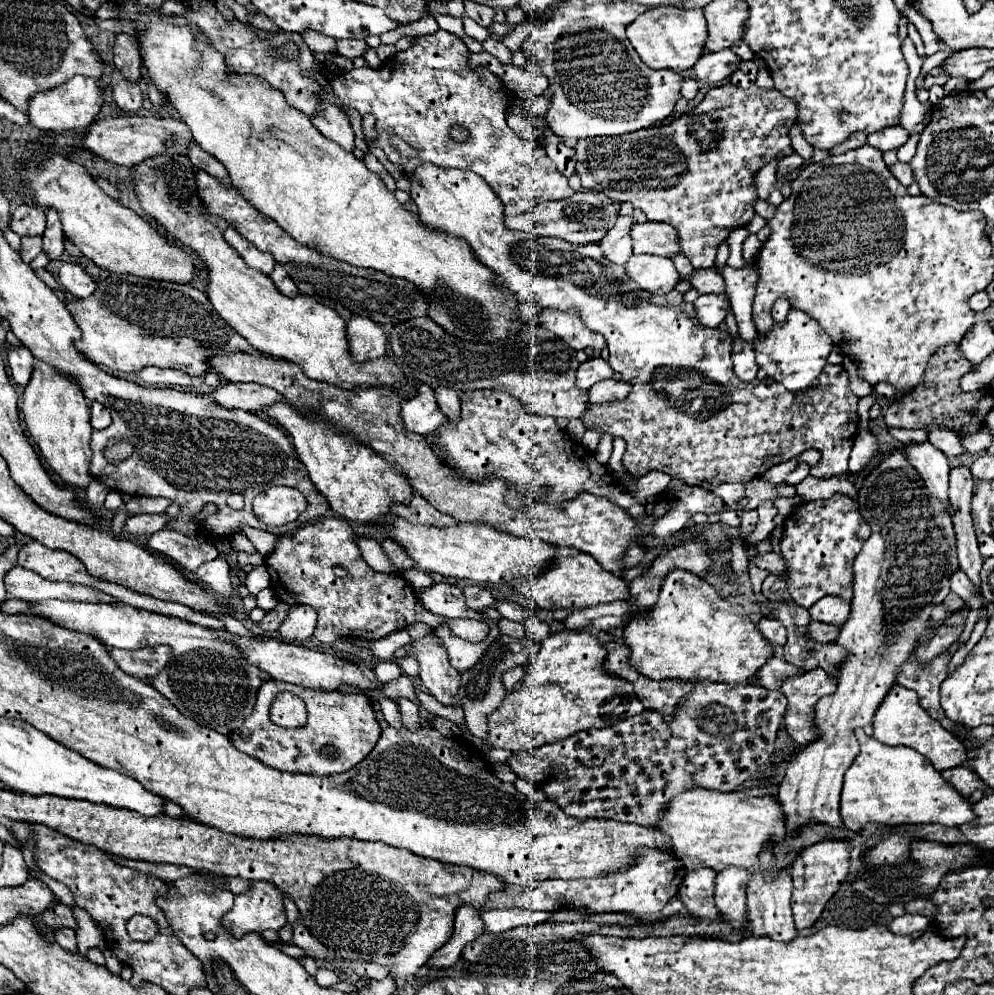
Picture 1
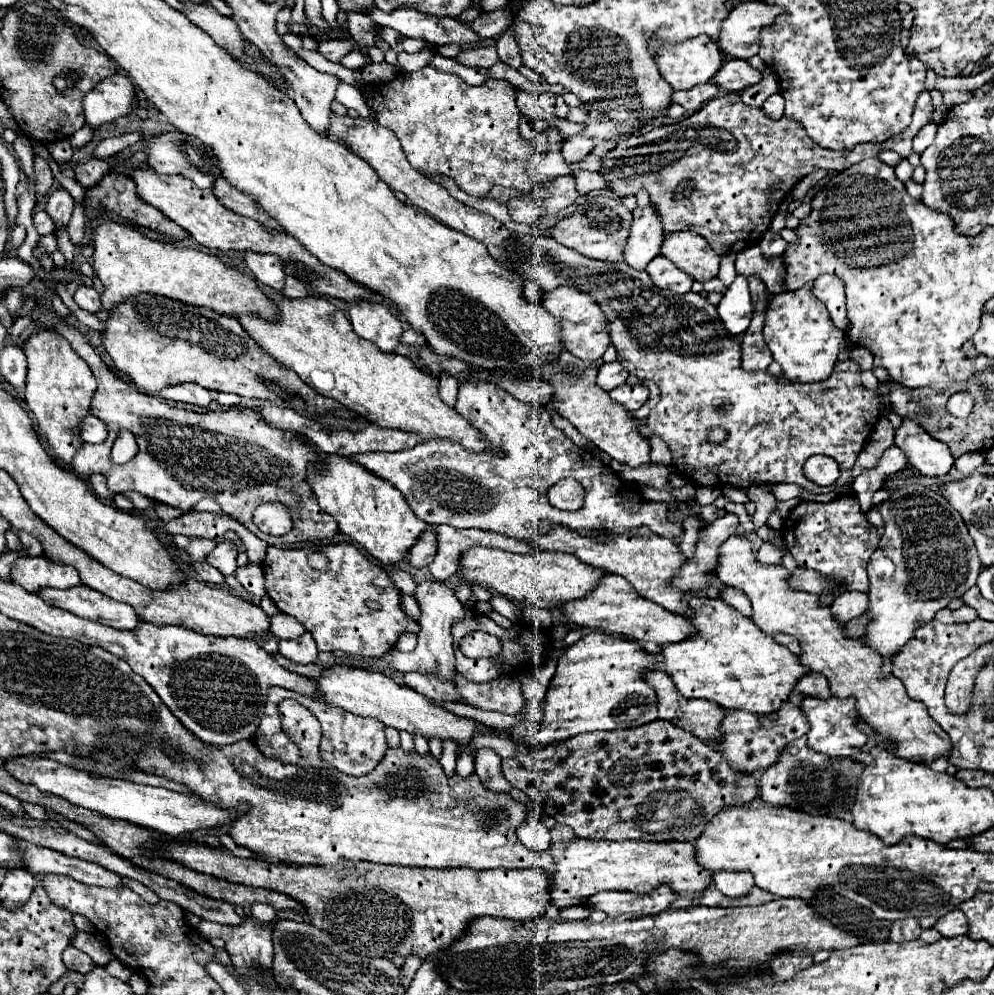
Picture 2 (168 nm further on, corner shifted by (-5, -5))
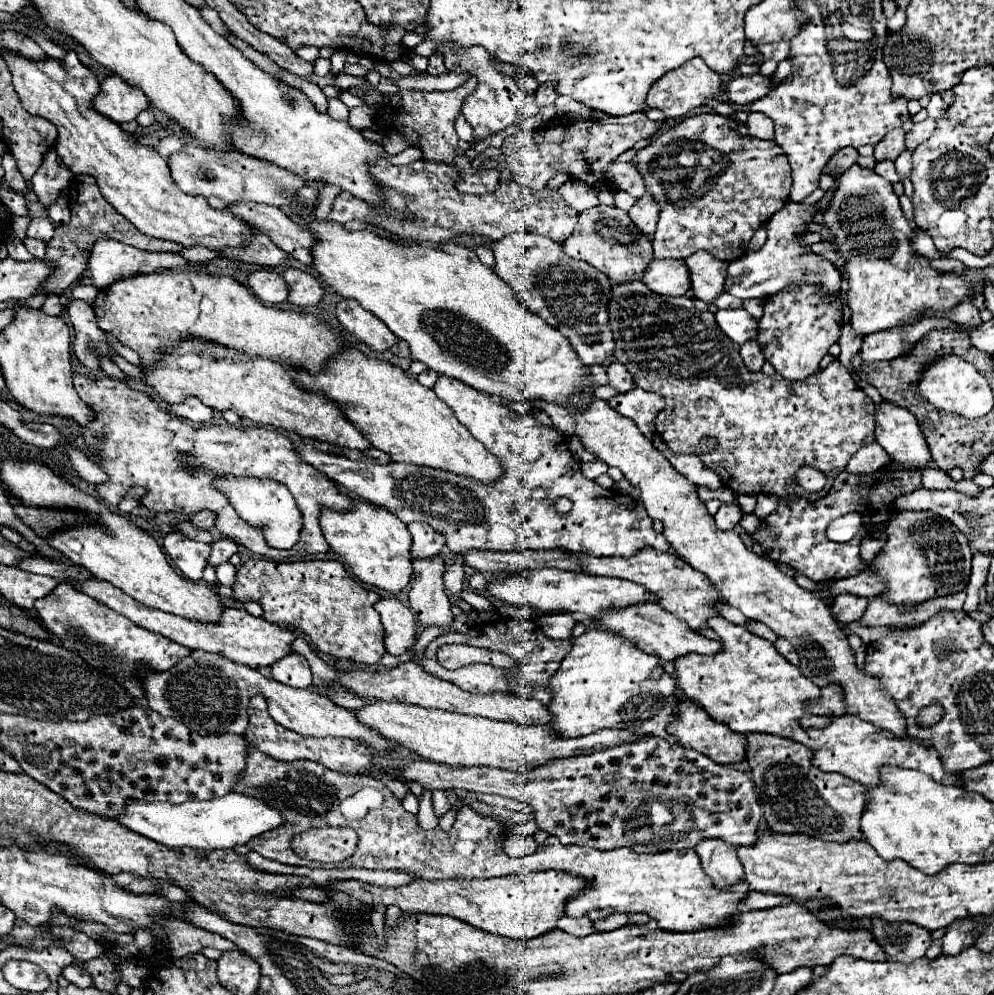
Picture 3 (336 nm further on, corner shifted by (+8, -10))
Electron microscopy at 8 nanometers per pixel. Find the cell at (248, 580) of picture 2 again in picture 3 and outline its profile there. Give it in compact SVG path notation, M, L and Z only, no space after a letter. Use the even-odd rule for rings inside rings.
M223 562L217 568L217 582L225 584L225 586L233 586L235 584L235 576L237 576L237 568L231 562Z

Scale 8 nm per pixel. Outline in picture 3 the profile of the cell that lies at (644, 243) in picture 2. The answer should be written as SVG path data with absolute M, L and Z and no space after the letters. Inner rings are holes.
M645 192L629 210L629 216L633 220L633 224L641 230L643 236L651 238L655 234L655 226L657 226L657 216L659 216L659 206L657 202Z

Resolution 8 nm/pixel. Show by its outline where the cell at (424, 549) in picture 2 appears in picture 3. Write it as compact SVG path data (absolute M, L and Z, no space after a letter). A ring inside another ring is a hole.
M413 522L407 526L411 536L413 536L413 544L411 544L411 558L431 558L443 552L443 536L433 530L427 524L421 522Z

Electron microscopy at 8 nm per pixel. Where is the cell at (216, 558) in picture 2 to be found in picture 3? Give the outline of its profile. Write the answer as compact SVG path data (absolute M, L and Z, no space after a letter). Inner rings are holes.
M223 538L223 540L217 540L217 542L213 542L211 544L211 554L209 554L209 558L207 558L207 564L209 566L219 566L219 564L223 564L223 562L227 562L235 552L237 552L237 544L235 542L231 542L231 540L227 540L227 538Z

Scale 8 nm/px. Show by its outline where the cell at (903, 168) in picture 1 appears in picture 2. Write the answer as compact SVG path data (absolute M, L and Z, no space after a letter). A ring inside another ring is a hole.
M902 159L902 161L900 161L900 163L898 163L894 169L896 169L896 177L898 177L900 181L904 181L904 183L906 183L908 179L912 179L914 167L912 167L912 165L910 165L906 159Z

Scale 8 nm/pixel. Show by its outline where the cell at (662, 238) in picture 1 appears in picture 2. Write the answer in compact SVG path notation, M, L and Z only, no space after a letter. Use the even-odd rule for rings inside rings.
M692 231L666 235L660 253L672 263L680 265L682 271L692 275L700 283L718 275L720 255L714 253L714 249L704 241L704 237Z

